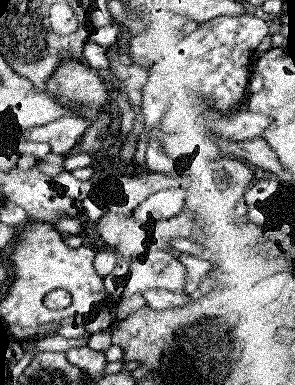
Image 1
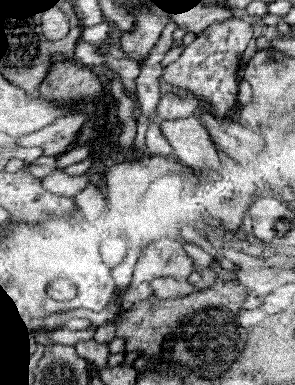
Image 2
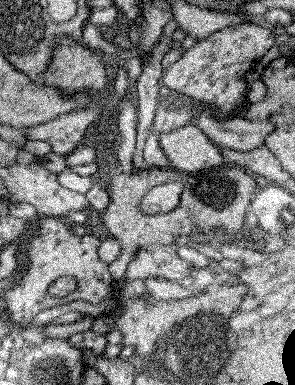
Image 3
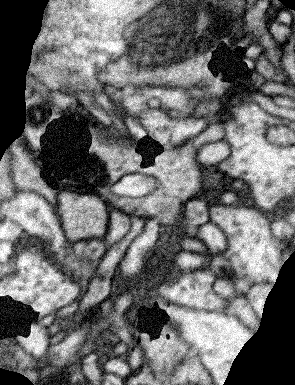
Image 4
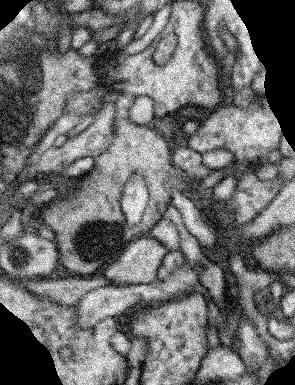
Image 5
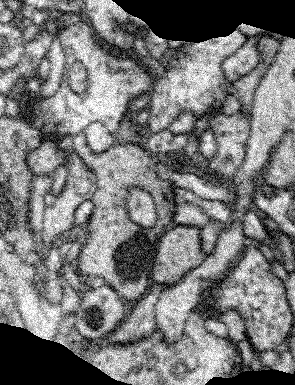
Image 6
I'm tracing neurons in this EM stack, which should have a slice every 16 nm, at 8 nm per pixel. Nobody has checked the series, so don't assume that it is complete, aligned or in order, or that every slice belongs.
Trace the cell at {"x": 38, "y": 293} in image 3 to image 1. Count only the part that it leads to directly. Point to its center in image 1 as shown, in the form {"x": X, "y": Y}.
{"x": 41, "y": 263}

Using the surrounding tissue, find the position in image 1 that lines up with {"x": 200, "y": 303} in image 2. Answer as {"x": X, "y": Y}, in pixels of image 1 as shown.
{"x": 196, "y": 316}

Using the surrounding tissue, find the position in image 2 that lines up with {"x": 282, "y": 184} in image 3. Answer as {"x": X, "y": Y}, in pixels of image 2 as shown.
{"x": 280, "y": 193}

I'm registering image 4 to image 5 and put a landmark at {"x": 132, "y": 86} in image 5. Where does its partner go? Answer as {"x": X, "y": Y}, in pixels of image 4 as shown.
{"x": 232, "y": 128}

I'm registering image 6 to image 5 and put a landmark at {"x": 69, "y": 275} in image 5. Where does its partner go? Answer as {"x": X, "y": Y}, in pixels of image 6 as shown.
{"x": 134, "y": 303}

